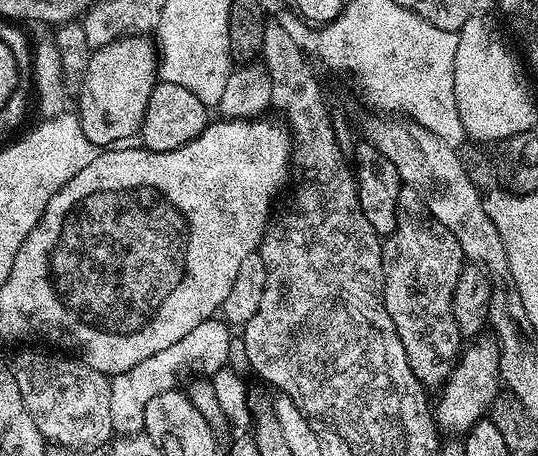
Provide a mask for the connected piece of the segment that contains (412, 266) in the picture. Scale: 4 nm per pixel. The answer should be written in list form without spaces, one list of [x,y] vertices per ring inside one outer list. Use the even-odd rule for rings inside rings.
[[[402,185],[401,195],[397,197],[397,227],[384,239],[381,263],[385,273],[385,307],[403,340],[411,368],[422,386],[440,387],[449,379],[463,353],[463,337],[453,314],[453,293],[467,259],[456,236],[433,217],[425,207],[424,197],[411,186]]]

